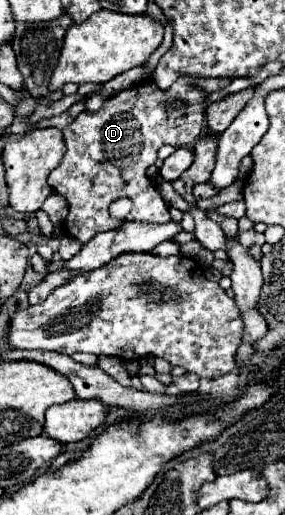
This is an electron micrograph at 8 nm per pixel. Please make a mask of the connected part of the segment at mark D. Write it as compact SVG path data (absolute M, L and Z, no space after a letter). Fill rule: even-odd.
M143 83L109 97L97 113L79 113L79 117L63 129L67 151L59 167L51 171L49 185L69 203L69 215L63 221L63 231L69 237L85 245L97 233L119 229L125 221L171 221L167 203L155 185L151 185L145 171L155 163L157 151L163 145L187 147L197 141L205 117L203 95L203 91L195 89L195 103L185 103L185 109L169 113L163 107L165 101L169 101L169 93L155 93L153 97L153 83ZM119 197L129 197L133 201L133 209L125 219L113 219L109 215L109 205Z

